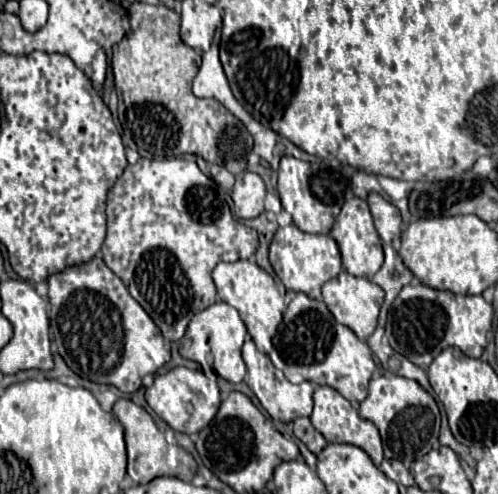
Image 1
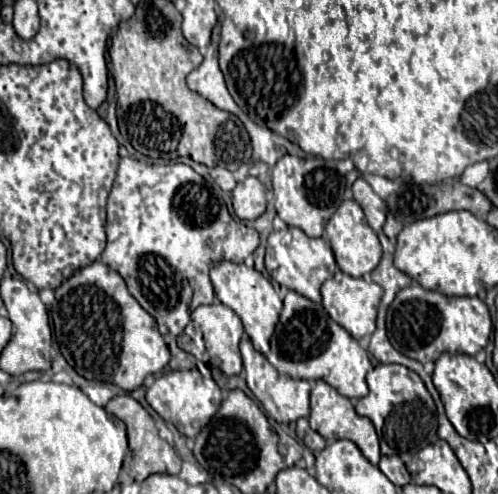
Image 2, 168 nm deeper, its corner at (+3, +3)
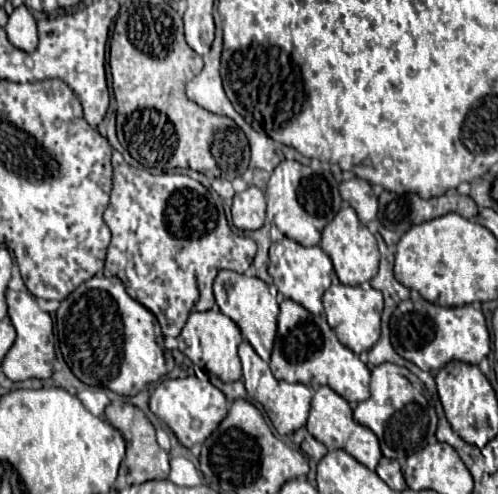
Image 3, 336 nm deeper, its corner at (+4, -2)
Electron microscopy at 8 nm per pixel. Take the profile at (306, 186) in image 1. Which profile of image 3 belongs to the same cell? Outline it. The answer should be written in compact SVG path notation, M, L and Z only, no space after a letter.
M283 160L273 170L267 184L267 220L301 246L315 246L321 240L323 228L343 206L337 186L337 180L325 168L303 166L295 160Z

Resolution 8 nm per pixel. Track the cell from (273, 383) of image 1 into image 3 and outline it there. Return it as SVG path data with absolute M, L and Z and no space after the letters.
M243 342L239 346L239 358L241 364L243 364L243 384L247 388L247 394L257 400L259 404L263 404L267 416L271 418L275 430L279 434L291 434L295 432L297 428L305 426L307 422L307 414L309 414L309 404L311 404L311 388L305 386L305 384L287 384L287 382L277 382L275 376L271 374L270 363L271 354L269 354L269 362L265 362L263 358L259 358L255 354L255 350L251 350L251 344L249 342Z

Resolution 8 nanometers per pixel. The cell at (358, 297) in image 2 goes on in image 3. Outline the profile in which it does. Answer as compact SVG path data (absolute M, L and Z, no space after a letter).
M333 284L323 294L323 306L329 326L335 330L339 342L353 350L355 354L371 350L381 334L381 310L383 310L383 294L375 288L363 290L361 286L345 286L345 284Z

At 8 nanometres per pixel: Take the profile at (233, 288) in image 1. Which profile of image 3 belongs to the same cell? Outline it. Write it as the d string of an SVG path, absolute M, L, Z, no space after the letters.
M221 270L213 283L213 294L217 300L219 310L229 316L243 332L243 338L253 346L253 350L269 362L269 354L275 342L277 334L277 316L279 316L279 304L271 296L269 287L259 278L249 278L245 274L237 274L231 270Z

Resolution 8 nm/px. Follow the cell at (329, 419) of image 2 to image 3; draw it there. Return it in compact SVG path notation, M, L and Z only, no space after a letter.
M319 386L315 390L313 402L311 402L311 412L309 412L309 420L307 420L307 430L311 436L315 436L319 442L323 442L329 450L341 448L347 454L351 454L355 460L359 460L363 466L367 466L369 470L375 470L381 458L381 448L379 448L379 440L375 438L375 434L357 424L353 420L351 414L351 406L347 400L343 400L337 392L333 392L329 386Z

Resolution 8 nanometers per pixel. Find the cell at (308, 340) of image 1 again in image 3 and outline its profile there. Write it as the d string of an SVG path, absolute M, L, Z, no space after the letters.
M293 300L281 302L277 340L271 352L271 372L277 380L301 382L309 388L331 386L339 396L347 398L347 402L351 404L369 398L367 366L359 360L359 356L353 350L349 350L337 340L325 316L315 316Z

